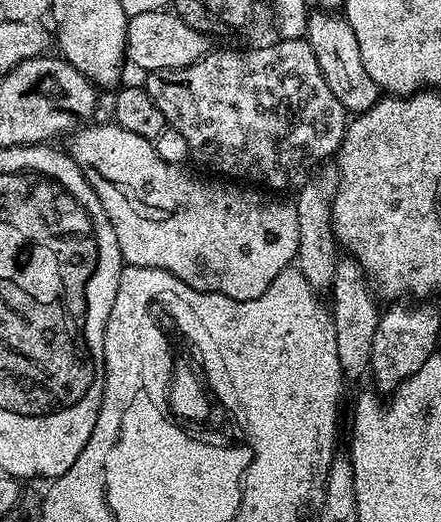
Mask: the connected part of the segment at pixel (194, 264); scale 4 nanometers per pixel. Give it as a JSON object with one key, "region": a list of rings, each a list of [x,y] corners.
{"region":[[[86,124],[80,130],[73,131],[68,139],[70,142],[69,146],[67,145],[67,152],[75,160],[75,164],[79,164],[79,168],[85,179],[91,184],[95,196],[99,196],[99,200],[103,204],[103,212],[107,212],[107,220],[111,220],[111,228],[115,228],[115,240],[119,240],[119,252],[128,265],[166,270],[171,276],[183,280],[183,284],[200,290],[203,294],[222,294],[240,302],[255,300],[259,296],[263,296],[263,292],[267,292],[267,288],[271,288],[271,280],[275,280],[275,276],[279,276],[279,272],[290,269],[291,263],[297,257],[297,249],[299,248],[299,220],[297,219],[296,205],[289,203],[288,206],[287,203],[277,199],[280,197],[269,192],[262,192],[257,188],[250,188],[245,184],[234,185],[237,186],[234,190],[228,190],[227,187],[216,186],[213,182],[196,182],[188,174],[188,169],[175,164],[167,164],[167,160],[163,160],[163,156],[159,156],[159,152],[155,152],[150,139],[135,136],[135,132],[127,132],[127,128],[116,124],[97,125]]]}

